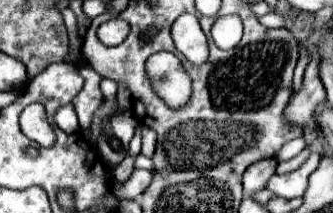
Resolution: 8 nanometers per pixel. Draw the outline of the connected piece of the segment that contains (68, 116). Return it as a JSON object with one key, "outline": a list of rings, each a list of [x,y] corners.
{"outline":[[[62,105],[56,113],[54,113],[54,123],[64,131],[64,133],[76,133],[78,131],[78,119],[76,119],[76,111],[74,107]]]}

